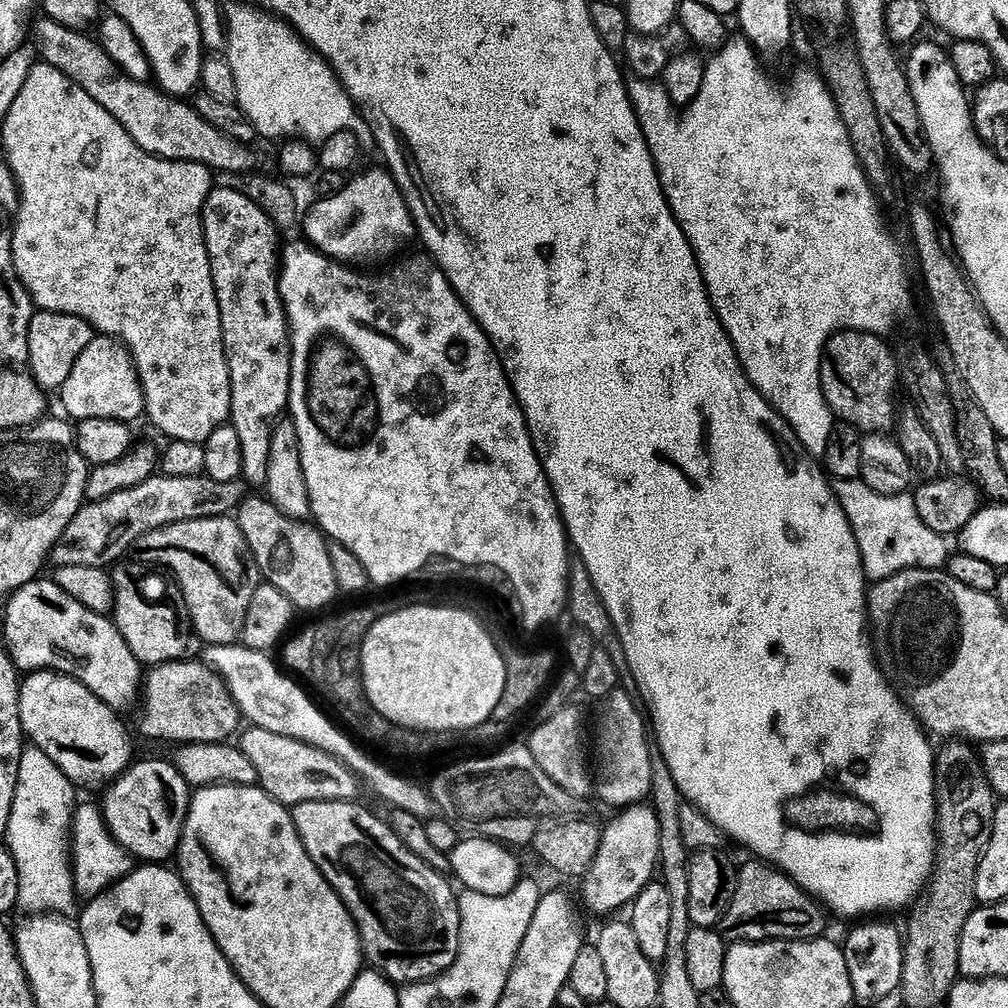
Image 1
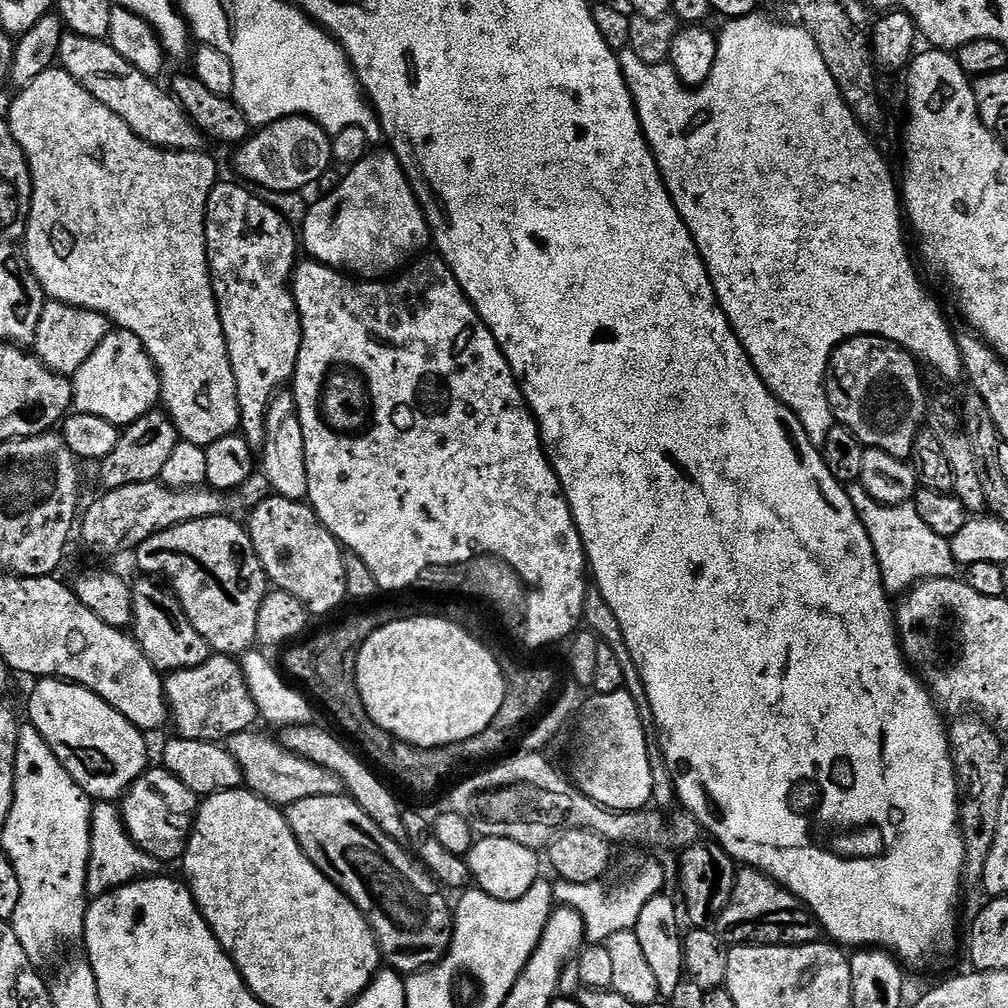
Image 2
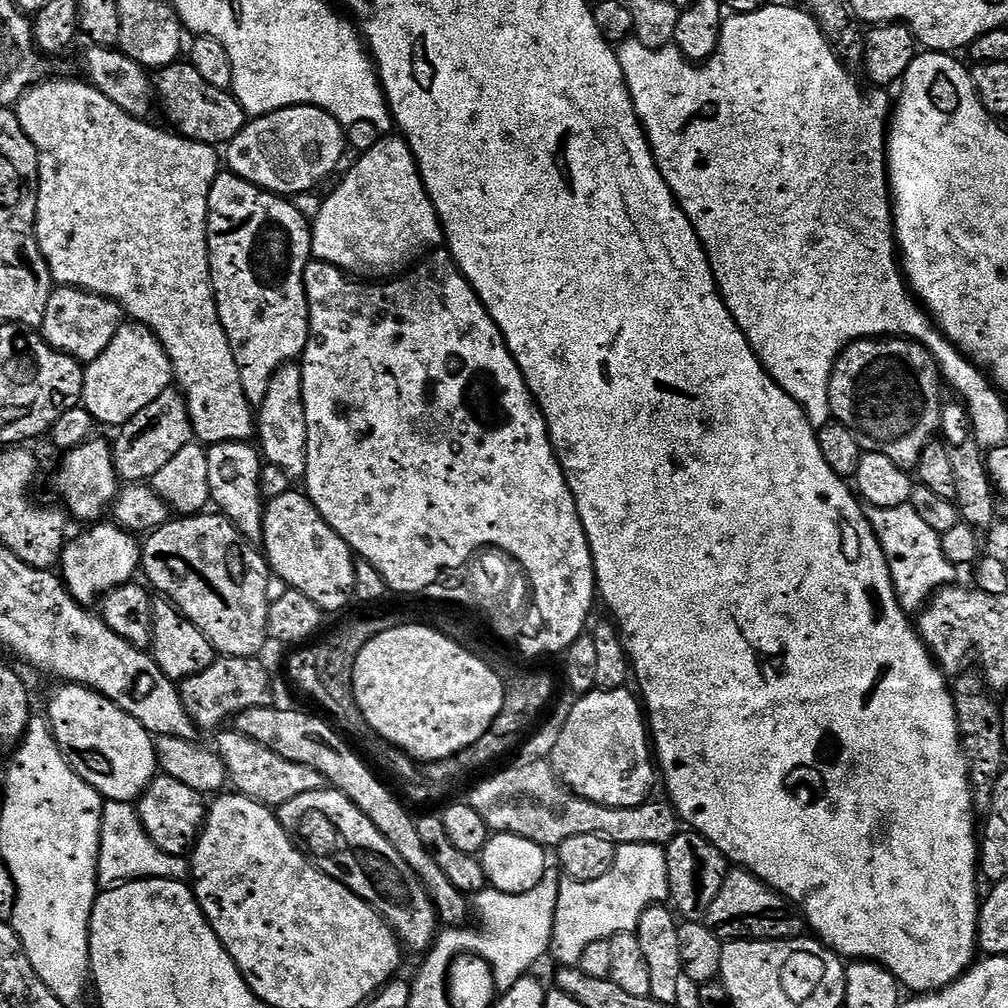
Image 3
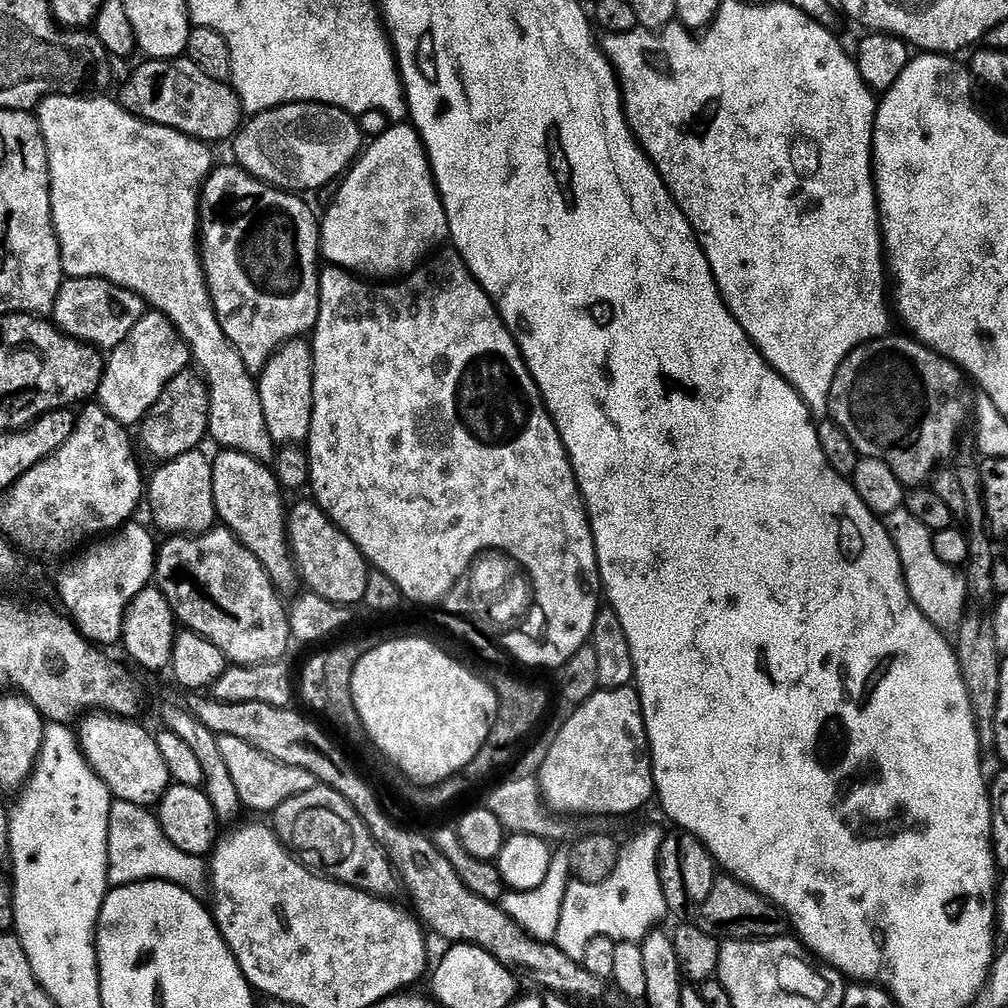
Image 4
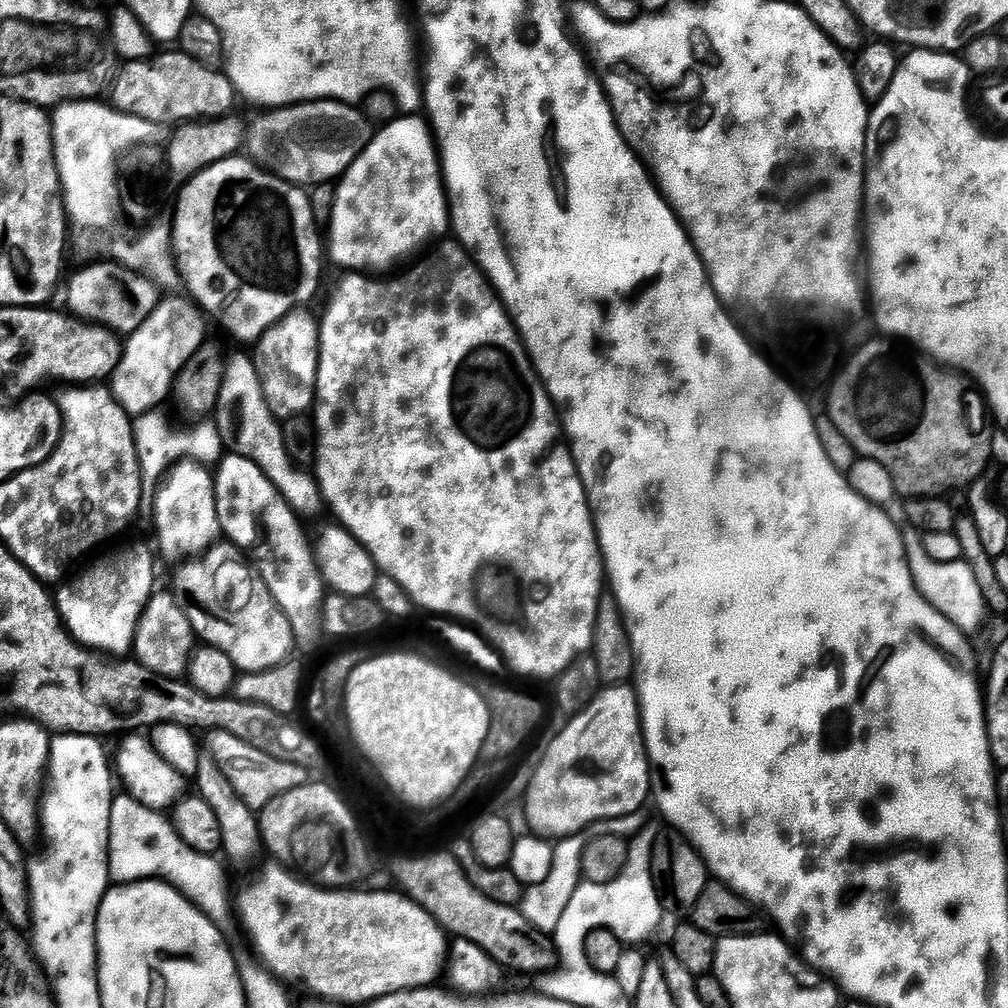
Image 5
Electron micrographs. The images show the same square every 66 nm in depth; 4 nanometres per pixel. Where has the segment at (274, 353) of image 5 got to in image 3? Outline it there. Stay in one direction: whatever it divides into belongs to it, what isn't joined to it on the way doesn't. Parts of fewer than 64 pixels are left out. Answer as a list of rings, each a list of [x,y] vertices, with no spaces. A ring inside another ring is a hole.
[[[296,362],[284,364],[270,378],[270,390],[258,406],[258,443],[263,459],[273,469],[284,471],[293,481],[303,481],[308,461],[308,431],[302,392],[303,374]]]

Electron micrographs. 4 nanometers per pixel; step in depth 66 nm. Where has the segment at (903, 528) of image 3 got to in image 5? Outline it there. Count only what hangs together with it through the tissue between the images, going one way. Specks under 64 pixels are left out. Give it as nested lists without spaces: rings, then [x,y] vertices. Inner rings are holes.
[[[912,538],[905,539],[904,549],[906,558],[910,566],[910,574],[914,578],[916,588],[954,626],[958,626],[960,631],[965,634],[973,634],[984,624],[984,614],[986,615],[986,605],[984,602],[982,589],[978,586],[975,574],[977,569],[967,564],[967,559],[961,558],[958,562],[937,562],[936,559],[930,558],[926,552],[926,546],[923,539]]]

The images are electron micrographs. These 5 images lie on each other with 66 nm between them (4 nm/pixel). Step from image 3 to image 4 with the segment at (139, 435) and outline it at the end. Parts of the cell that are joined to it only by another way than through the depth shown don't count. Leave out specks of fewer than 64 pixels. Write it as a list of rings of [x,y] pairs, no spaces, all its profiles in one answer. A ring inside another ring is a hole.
[[[187,368],[179,372],[166,386],[166,390],[162,390],[162,394],[158,398],[158,402],[154,402],[154,406],[145,414],[143,420],[138,425],[140,431],[140,440],[138,436],[138,444],[145,448],[150,455],[156,459],[156,462],[165,460],[173,460],[180,457],[186,452],[197,451],[202,445],[202,440],[206,440],[208,436],[209,426],[209,390],[207,381],[192,368]]]

